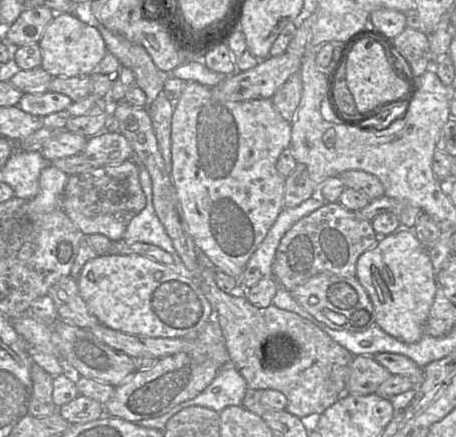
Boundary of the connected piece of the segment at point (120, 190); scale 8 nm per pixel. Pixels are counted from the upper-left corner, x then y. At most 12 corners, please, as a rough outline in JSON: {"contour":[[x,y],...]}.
{"contour":[[135,158],[70,175],[63,210],[122,239],[146,205]]}

